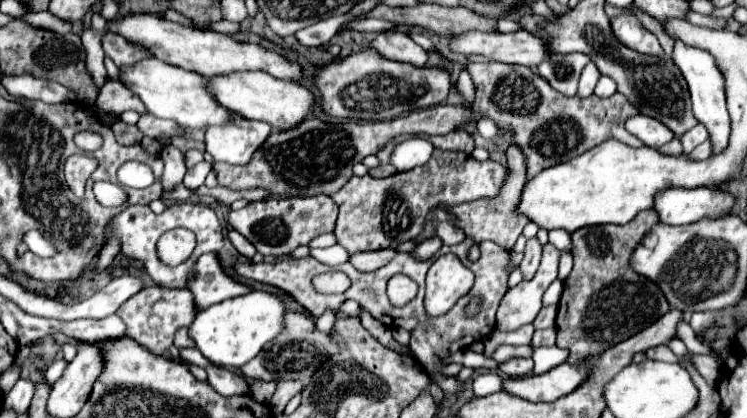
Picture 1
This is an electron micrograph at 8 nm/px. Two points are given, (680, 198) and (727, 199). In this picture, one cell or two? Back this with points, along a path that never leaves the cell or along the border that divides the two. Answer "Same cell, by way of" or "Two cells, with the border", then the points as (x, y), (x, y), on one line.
Same cell, by way of (702, 200)

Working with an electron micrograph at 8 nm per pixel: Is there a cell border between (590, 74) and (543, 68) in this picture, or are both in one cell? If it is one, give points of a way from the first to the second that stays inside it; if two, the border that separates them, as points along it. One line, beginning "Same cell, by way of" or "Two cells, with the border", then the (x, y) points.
Two cells, with the border (576, 96), (578, 91), (580, 75), (583, 69), (586, 67), (586, 65), (588, 65), (591, 61)

